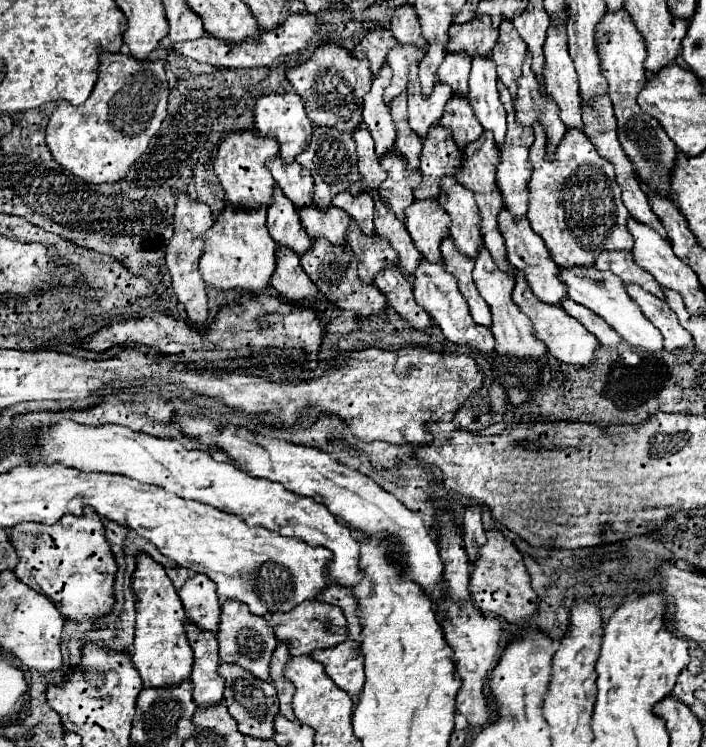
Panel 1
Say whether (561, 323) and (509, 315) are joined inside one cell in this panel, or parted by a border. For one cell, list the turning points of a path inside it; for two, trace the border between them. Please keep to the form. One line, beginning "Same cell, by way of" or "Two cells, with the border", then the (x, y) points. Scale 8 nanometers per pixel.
Two cells, with the border (516, 273), (515, 288), (512, 292), (513, 303), (529, 317), (537, 339), (545, 344), (546, 352)

